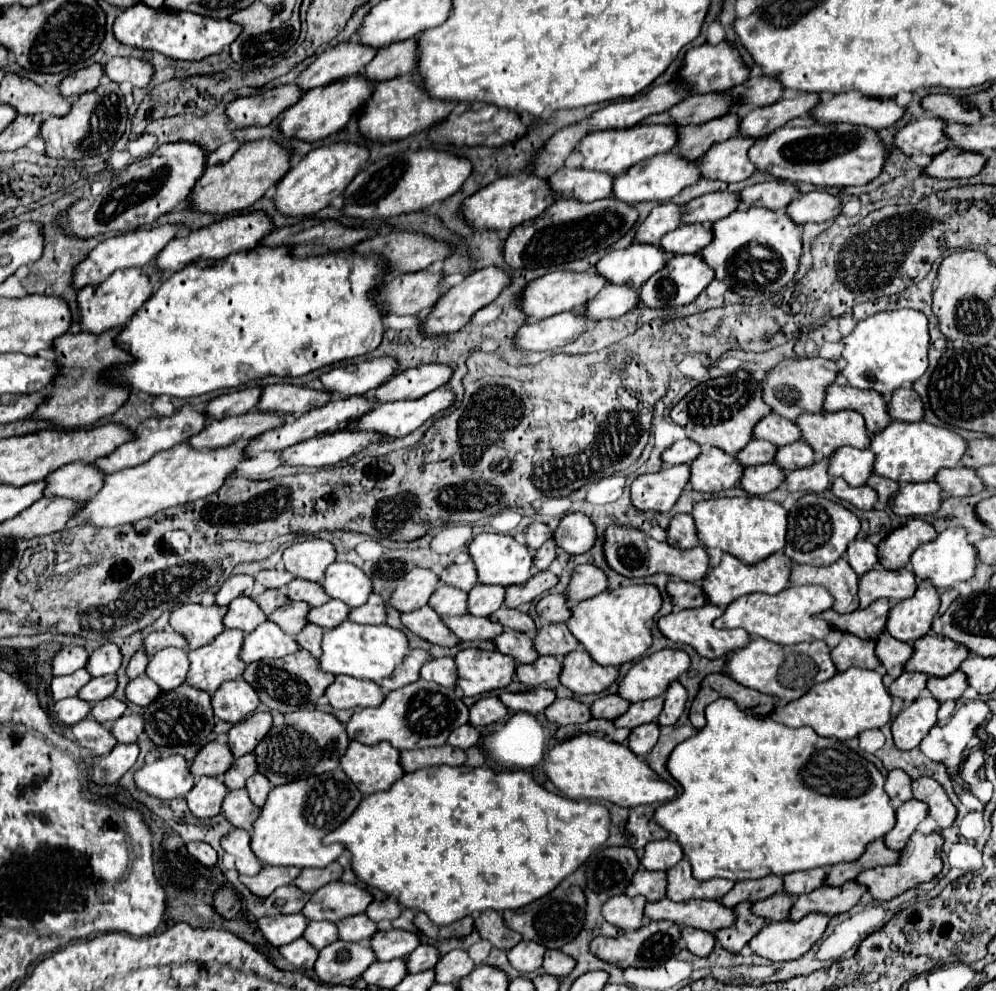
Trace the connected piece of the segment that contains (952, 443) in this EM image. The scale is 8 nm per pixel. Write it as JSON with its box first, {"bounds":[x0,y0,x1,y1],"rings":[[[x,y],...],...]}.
{"bounds":[870,421,966,483],"rings":[[[892,421],[884,431],[870,435],[870,447],[874,455],[874,475],[892,479],[896,483],[922,483],[932,481],[936,471],[944,467],[960,465],[966,451],[966,441],[946,427],[936,427],[930,423],[900,423]]]}

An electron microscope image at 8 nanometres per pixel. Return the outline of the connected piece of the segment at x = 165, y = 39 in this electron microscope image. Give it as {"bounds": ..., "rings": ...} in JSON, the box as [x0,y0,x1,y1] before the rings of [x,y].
{"bounds":[112,3,240,61],"rings":[[[136,3],[134,7],[124,9],[114,25],[112,25],[116,41],[142,49],[142,51],[158,51],[170,59],[182,59],[182,61],[200,61],[204,57],[222,53],[238,35],[240,25],[230,23],[228,19],[210,19],[200,17],[194,13],[182,13],[182,11],[168,11],[168,9],[152,9],[144,3]]]}

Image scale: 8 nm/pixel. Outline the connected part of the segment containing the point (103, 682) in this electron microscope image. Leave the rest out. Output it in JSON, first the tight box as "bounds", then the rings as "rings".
{"bounds":[78,675,116,703],"rings":[[[104,675],[104,677],[96,677],[90,679],[78,693],[80,699],[88,701],[88,703],[96,703],[104,697],[110,697],[112,691],[116,689],[116,675]]]}

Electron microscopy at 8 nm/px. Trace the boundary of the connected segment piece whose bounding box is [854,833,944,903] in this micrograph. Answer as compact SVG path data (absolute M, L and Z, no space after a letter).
M914 833L908 839L906 847L900 851L898 863L888 865L888 867L874 867L874 869L862 871L854 881L860 883L862 887L866 887L874 901L880 901L880 903L890 901L890 899L902 895L904 891L908 891L912 887L918 887L924 881L934 879L942 871L942 859L940 859L940 855L942 855L942 841L944 839L938 833L930 833L930 835Z

